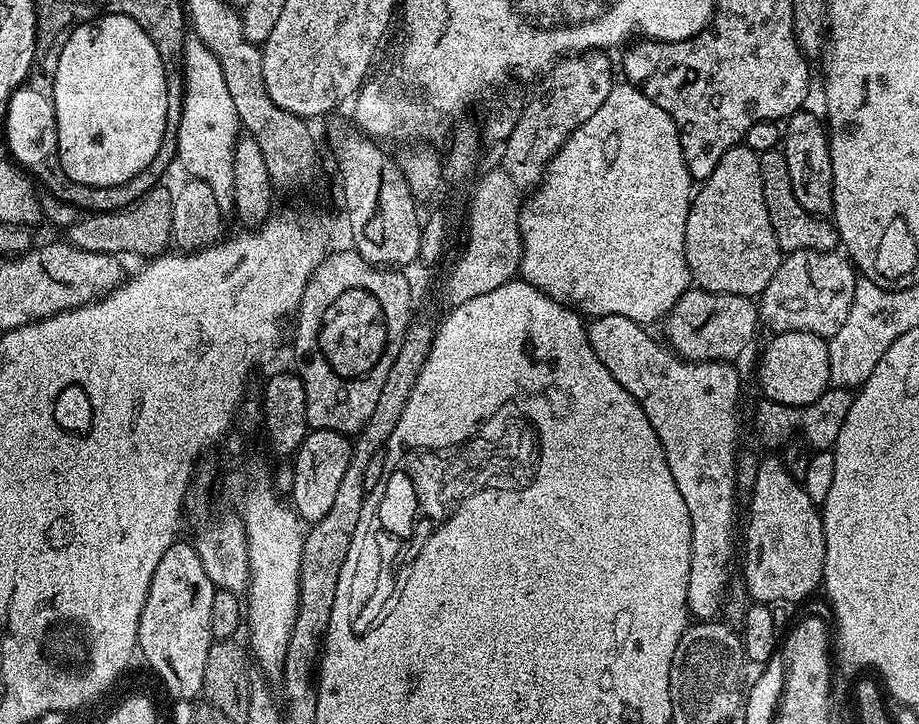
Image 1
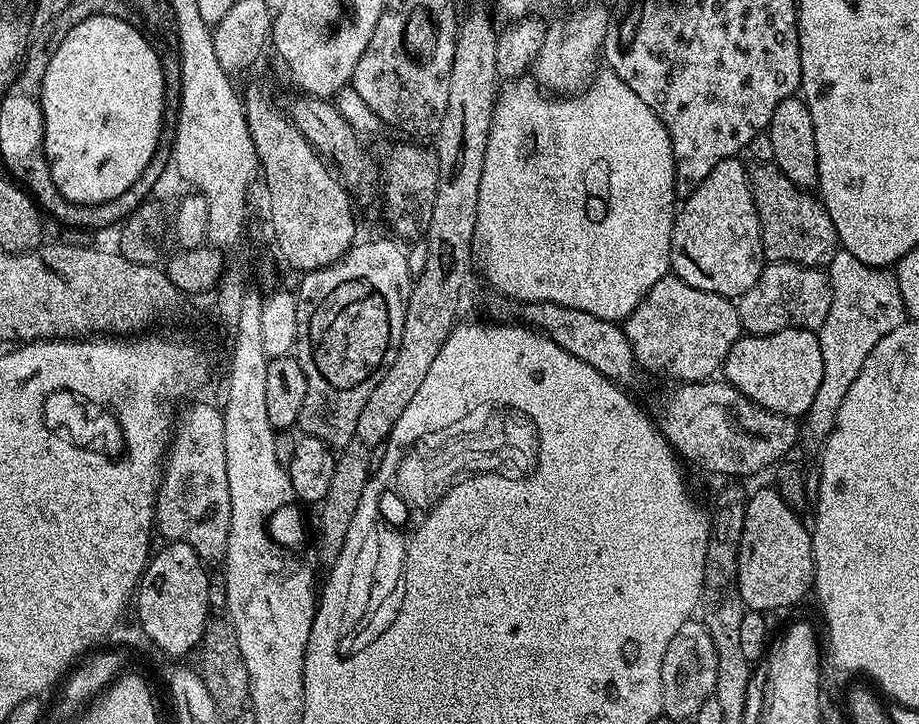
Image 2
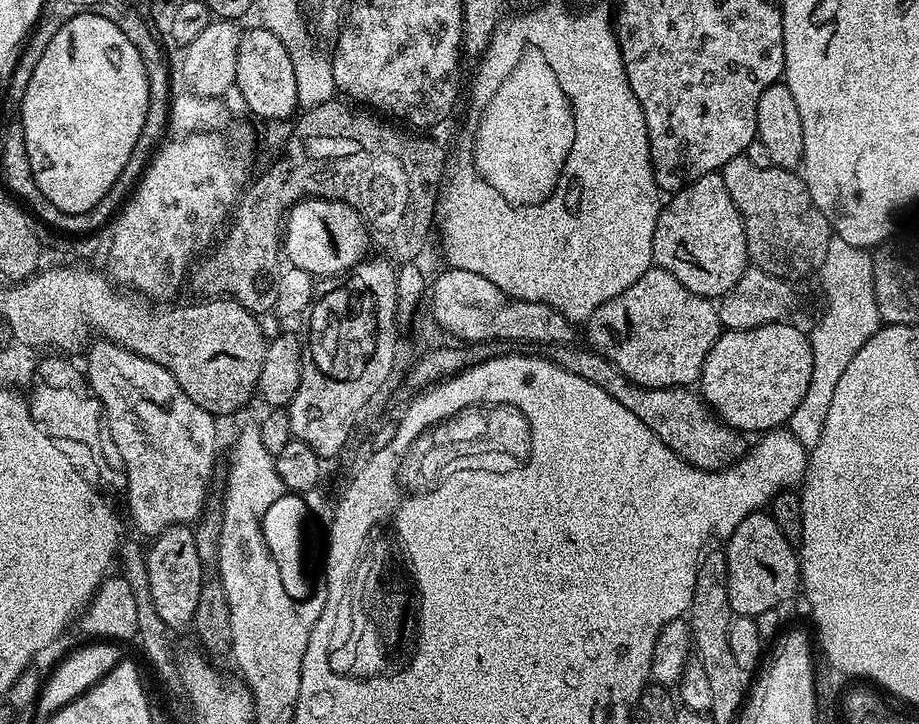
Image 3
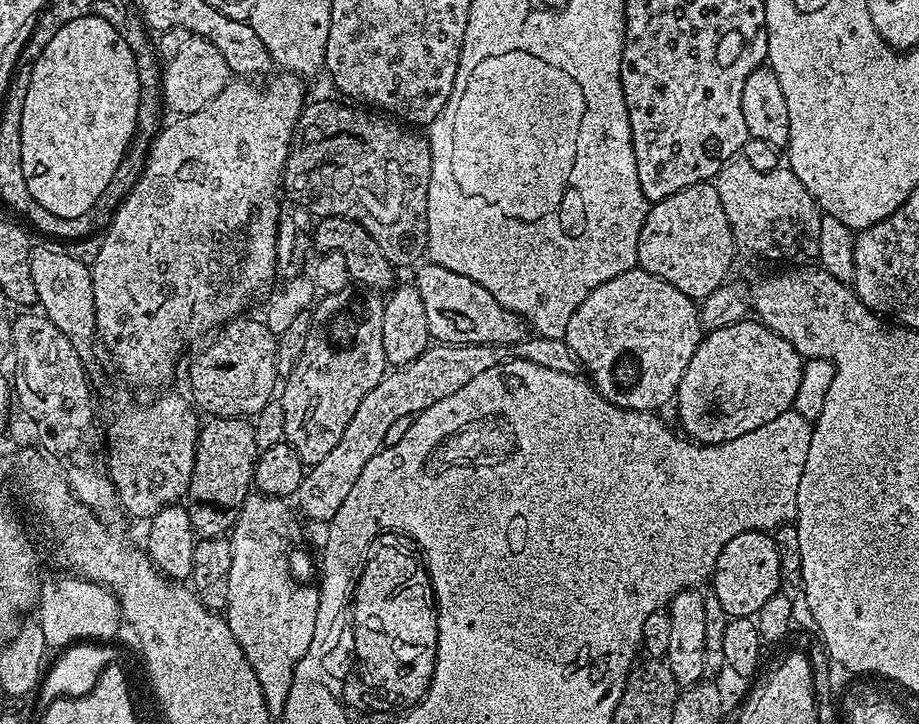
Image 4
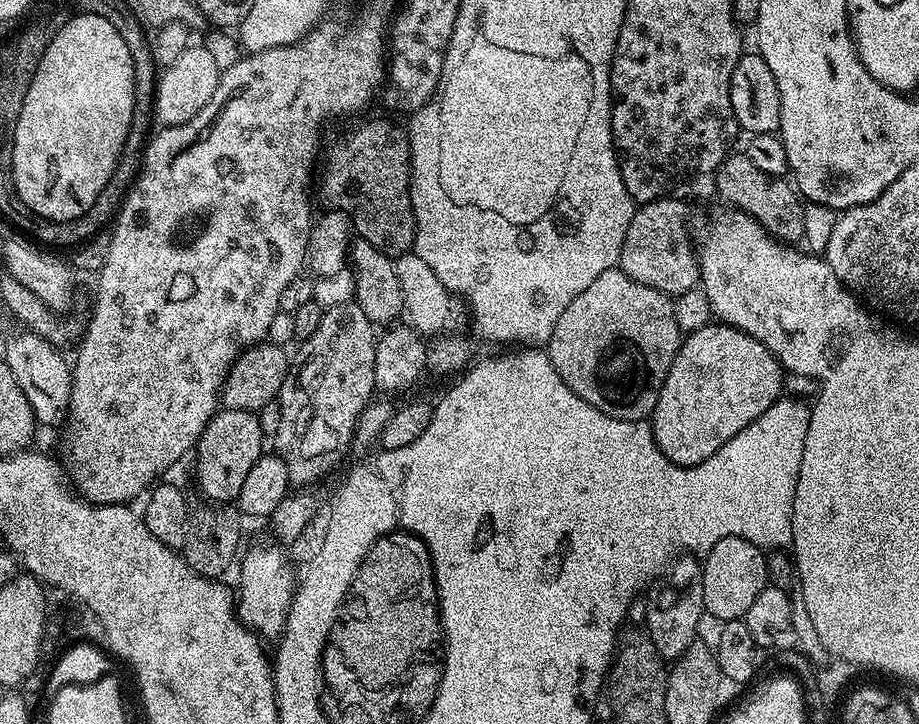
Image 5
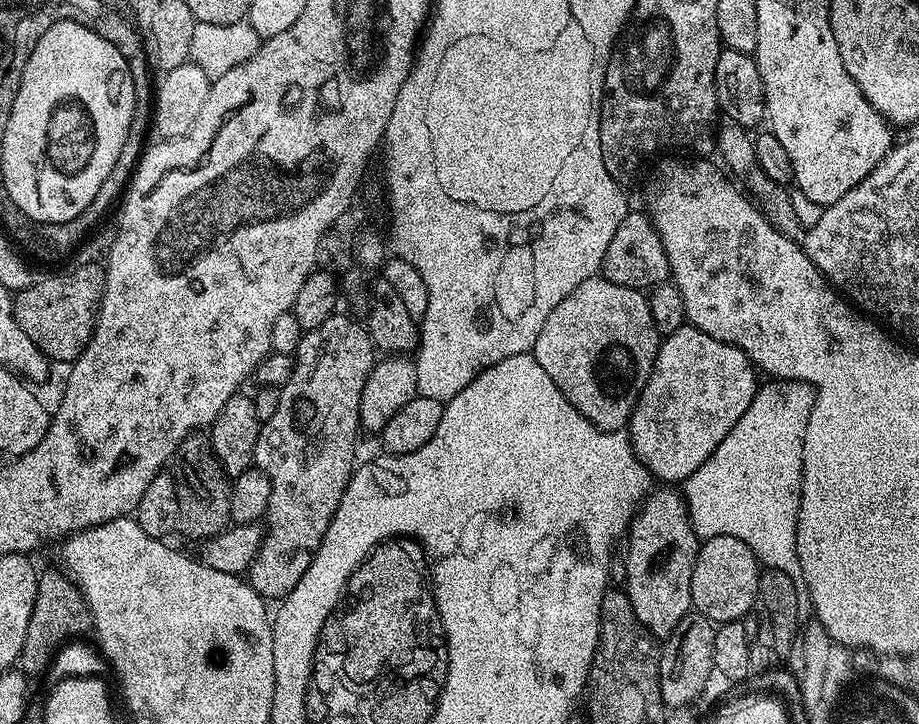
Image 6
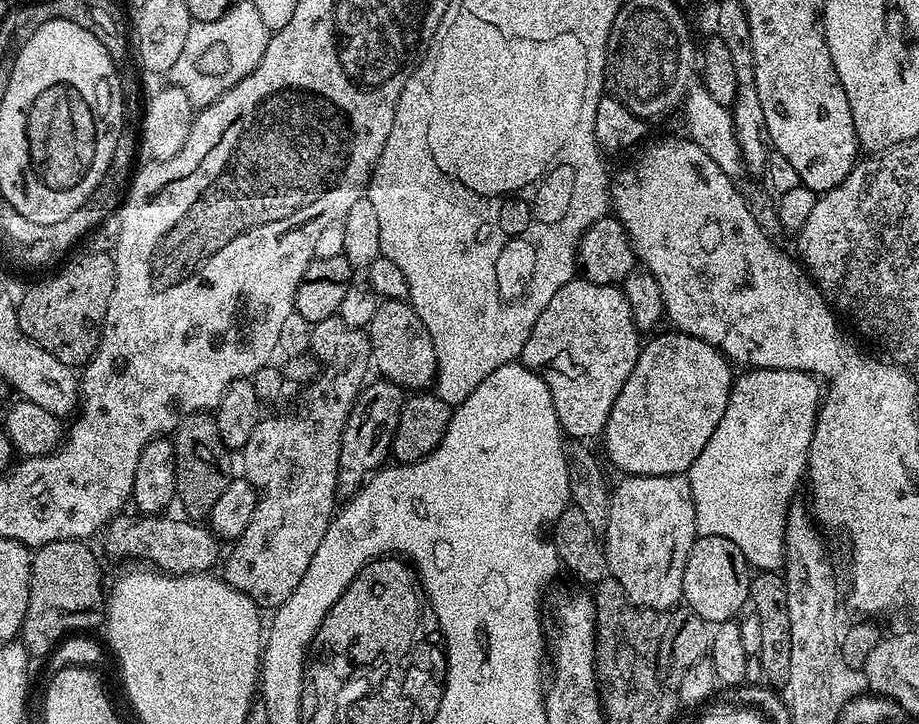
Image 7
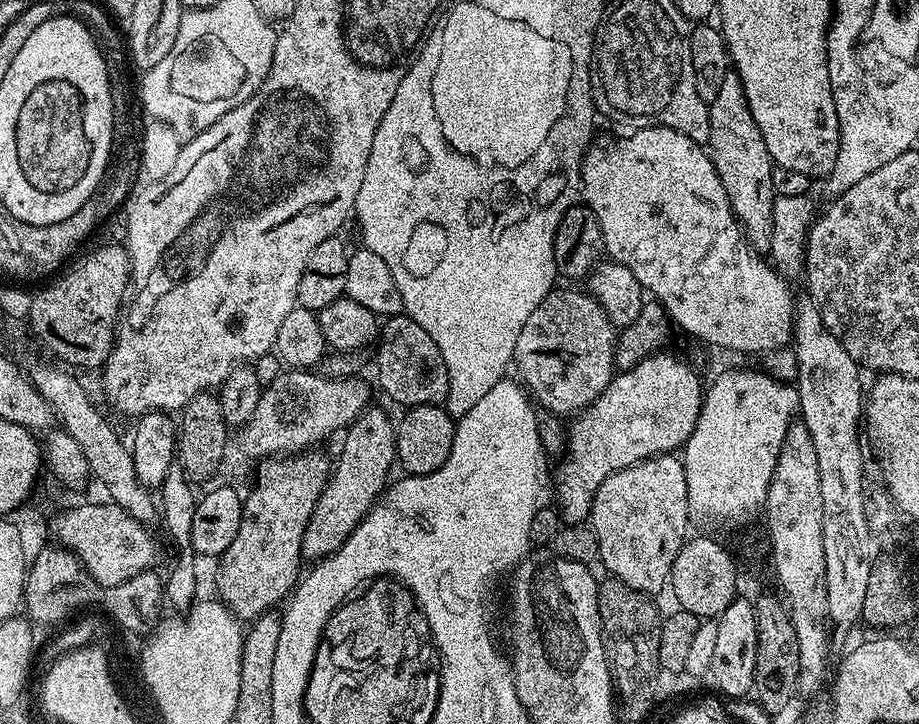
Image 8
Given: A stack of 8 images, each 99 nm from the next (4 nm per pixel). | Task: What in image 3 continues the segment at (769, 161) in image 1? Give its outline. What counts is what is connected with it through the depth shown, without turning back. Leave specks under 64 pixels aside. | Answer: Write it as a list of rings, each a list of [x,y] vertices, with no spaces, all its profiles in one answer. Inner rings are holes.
[[[747,154],[730,158],[730,162],[726,162],[722,169],[722,175],[742,214],[751,267],[789,282],[797,282],[803,276],[815,277],[826,258],[826,246],[830,246],[834,233],[828,225],[826,214],[814,206],[814,198],[810,198],[810,190],[803,175],[787,168],[754,166]]]

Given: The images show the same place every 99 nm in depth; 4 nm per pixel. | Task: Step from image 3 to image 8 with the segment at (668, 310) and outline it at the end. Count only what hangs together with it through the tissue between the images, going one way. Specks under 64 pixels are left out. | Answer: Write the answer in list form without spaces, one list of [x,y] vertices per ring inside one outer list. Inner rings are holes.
[[[572,286],[564,287],[568,288],[557,287],[546,294],[534,314],[526,318],[512,358],[531,399],[553,416],[572,418],[591,406],[611,382],[618,332],[593,296],[584,290],[575,292]]]

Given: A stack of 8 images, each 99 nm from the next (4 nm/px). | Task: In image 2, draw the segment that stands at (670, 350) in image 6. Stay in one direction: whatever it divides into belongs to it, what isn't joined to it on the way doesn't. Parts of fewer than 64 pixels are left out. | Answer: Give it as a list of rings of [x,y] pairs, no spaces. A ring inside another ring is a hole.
[[[787,328],[765,336],[741,335],[724,359],[722,376],[758,406],[771,412],[781,412],[783,416],[800,418],[808,412],[810,403],[814,402],[814,396],[822,382],[823,367],[819,335],[813,329]]]

